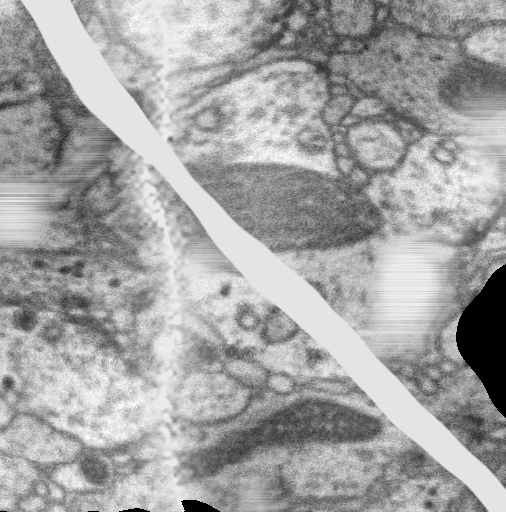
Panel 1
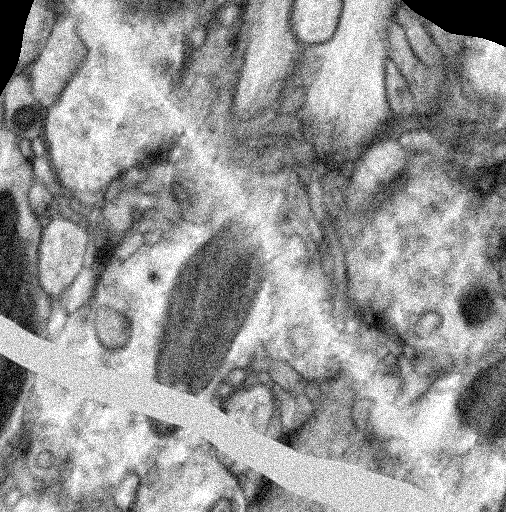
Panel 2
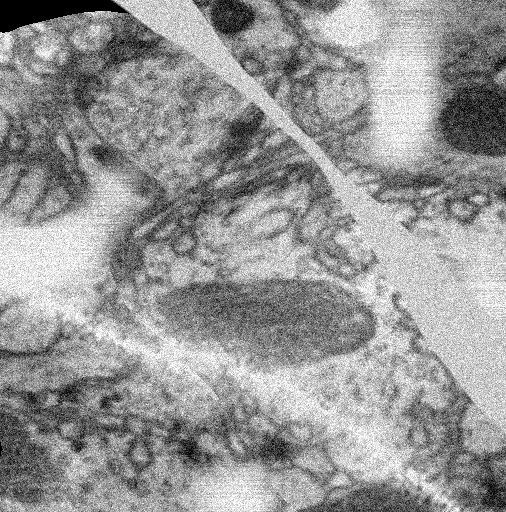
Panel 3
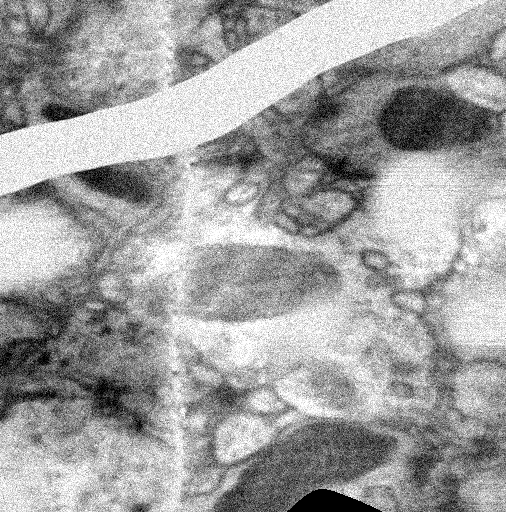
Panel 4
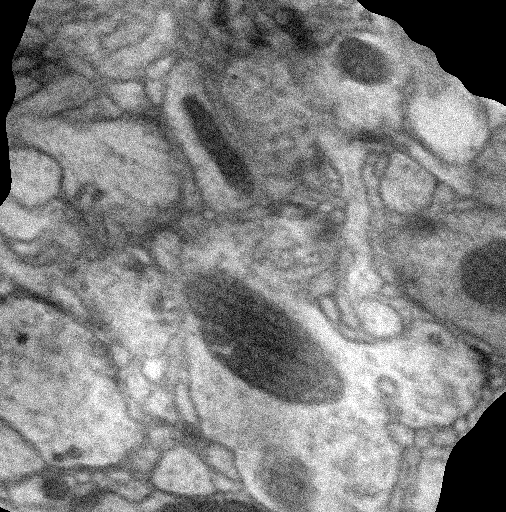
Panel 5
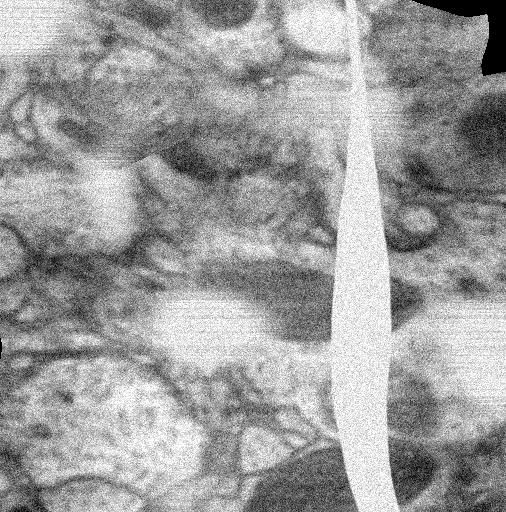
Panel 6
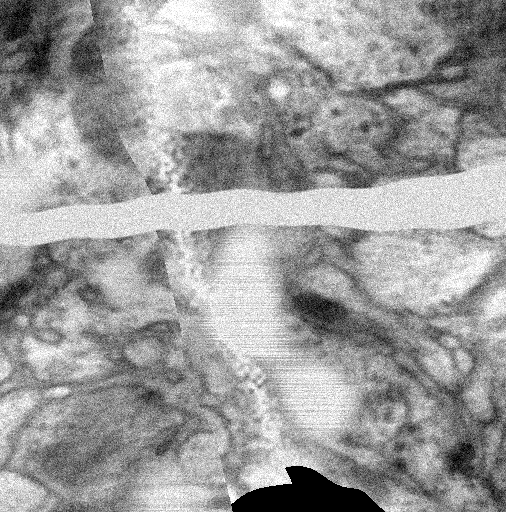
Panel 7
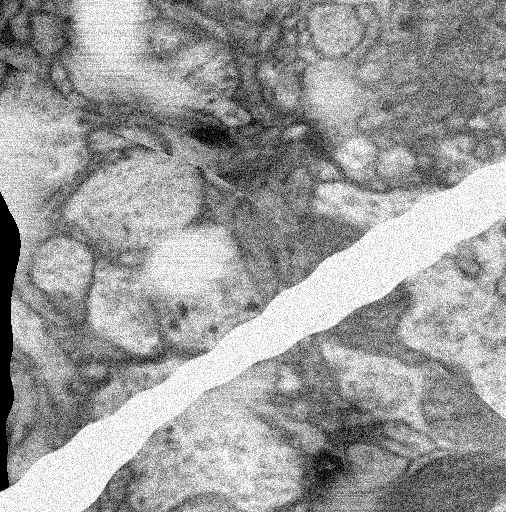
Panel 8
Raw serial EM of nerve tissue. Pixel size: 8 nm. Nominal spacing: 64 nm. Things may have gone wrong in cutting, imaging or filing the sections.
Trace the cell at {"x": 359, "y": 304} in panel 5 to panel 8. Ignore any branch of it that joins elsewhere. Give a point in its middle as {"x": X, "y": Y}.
{"x": 398, "y": 163}

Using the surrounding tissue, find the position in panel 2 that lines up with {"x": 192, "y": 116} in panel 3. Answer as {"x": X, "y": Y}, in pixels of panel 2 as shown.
{"x": 411, "y": 281}

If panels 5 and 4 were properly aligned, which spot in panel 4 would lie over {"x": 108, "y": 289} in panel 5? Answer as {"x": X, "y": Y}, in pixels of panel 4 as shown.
{"x": 85, "y": 351}

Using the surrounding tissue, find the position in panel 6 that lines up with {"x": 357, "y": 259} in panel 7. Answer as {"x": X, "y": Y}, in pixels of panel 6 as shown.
{"x": 146, "y": 214}

